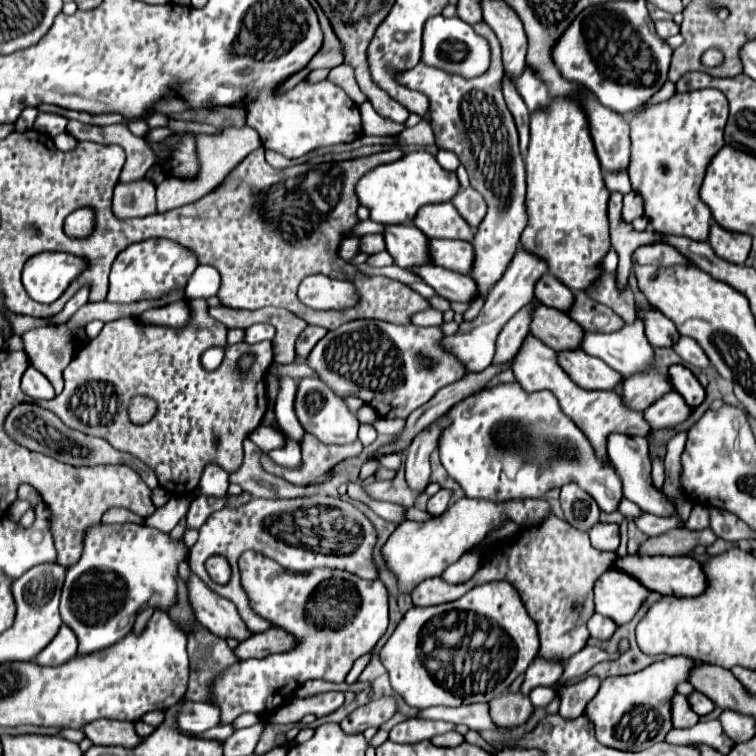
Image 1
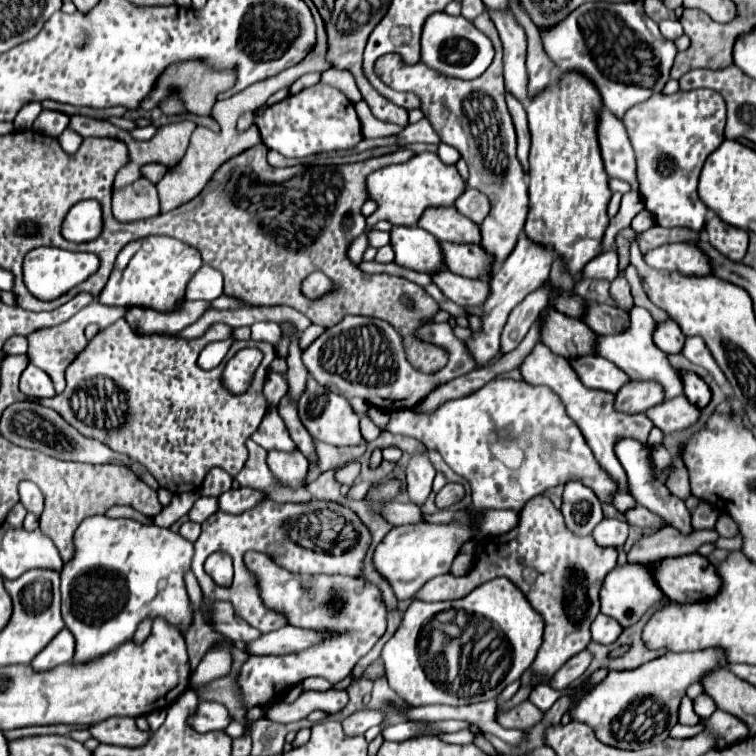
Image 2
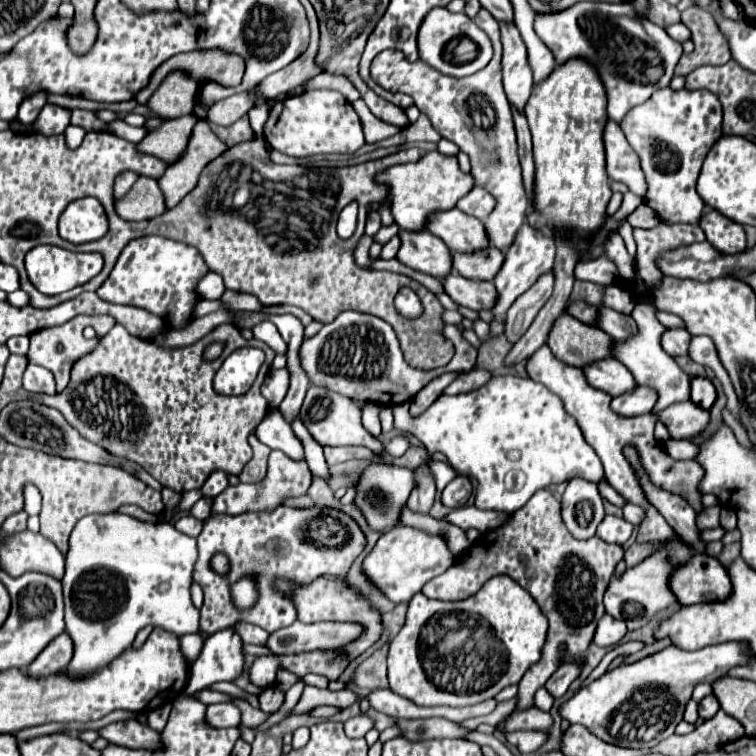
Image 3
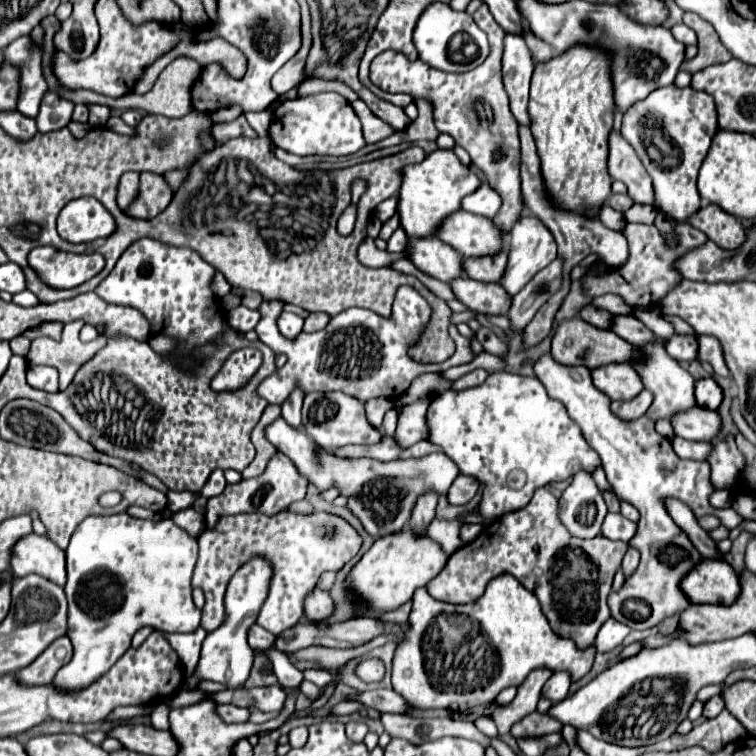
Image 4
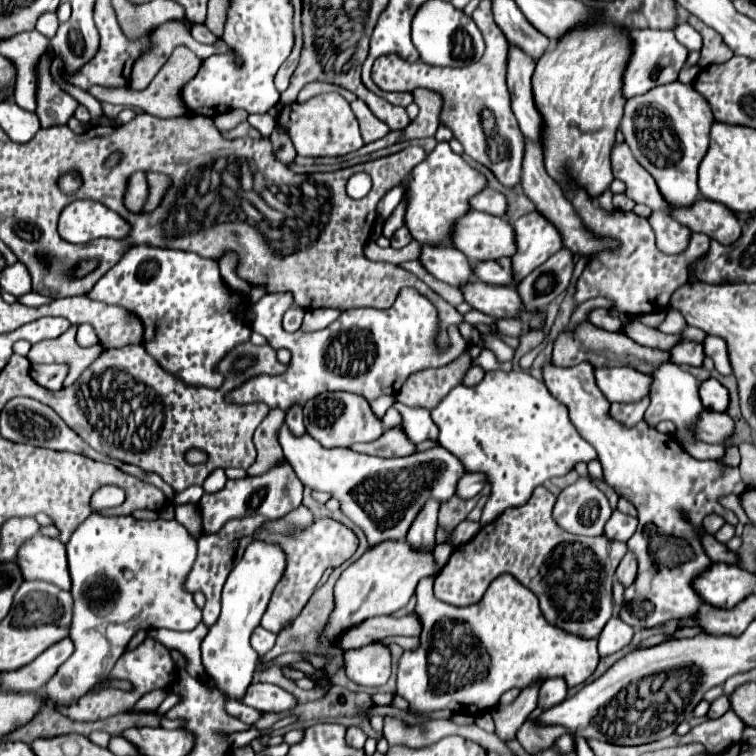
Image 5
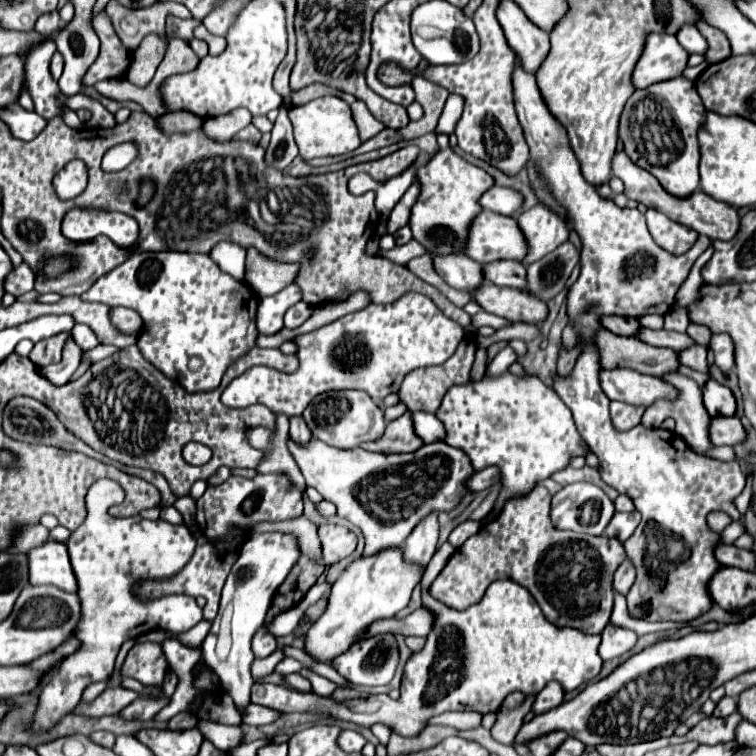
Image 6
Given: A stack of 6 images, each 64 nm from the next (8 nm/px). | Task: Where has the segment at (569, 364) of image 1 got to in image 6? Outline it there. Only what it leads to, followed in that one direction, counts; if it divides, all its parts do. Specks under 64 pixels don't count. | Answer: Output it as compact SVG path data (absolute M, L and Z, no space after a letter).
M630 368L602 370L600 382L610 400L620 400L642 408L652 406L654 400L674 400L678 396L676 388L668 386L666 380L646 376Z

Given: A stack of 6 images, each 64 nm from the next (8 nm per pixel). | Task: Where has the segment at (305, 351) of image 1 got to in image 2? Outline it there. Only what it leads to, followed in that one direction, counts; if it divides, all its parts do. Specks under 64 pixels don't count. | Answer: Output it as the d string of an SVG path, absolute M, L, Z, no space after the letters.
M312 324L312 326L308 326L302 334L300 334L300 348L304 350L306 346L310 346L318 336L322 334L322 326L316 326L316 324Z

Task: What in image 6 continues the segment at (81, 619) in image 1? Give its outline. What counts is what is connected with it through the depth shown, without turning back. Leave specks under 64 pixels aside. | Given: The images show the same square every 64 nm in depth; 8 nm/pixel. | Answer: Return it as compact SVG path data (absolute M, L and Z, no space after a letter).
M108 478L94 482L86 494L88 516L66 542L82 602L82 622L76 628L76 636L90 636L90 640L84 640L82 650L68 656L54 678L44 686L32 722L26 724L32 734L52 730L66 714L74 710L74 706L80 702L82 690L88 684L108 680L114 670L116 654L126 640L150 630L180 634L202 620L202 608L190 596L162 596L148 604L142 604L132 596L132 584L138 578L166 578L182 570L182 566L194 554L196 540L184 524L174 526L164 520L146 520L142 516L110 516L108 508L121 504L124 498L125 492L118 482Z

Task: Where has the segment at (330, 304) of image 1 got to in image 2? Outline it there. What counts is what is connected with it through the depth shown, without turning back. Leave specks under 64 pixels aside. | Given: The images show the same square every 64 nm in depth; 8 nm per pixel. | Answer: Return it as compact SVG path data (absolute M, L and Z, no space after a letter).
M314 272L310 274L304 284L302 284L302 292L308 296L308 298L318 298L326 292L332 290L332 282L322 274L322 272Z

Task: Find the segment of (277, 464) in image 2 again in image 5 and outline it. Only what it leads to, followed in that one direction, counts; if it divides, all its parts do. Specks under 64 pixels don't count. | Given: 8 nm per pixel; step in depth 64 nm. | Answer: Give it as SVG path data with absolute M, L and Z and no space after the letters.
M288 462L276 466L274 470L268 470L266 474L260 476L248 476L242 480L228 480L226 486L218 492L204 494L200 500L200 510L202 510L202 528L204 532L218 532L224 522L234 520L234 518L244 518L244 516L264 516L268 520L278 520L284 518L288 512L296 510L302 504L302 482L296 478L294 470L290 468Z

